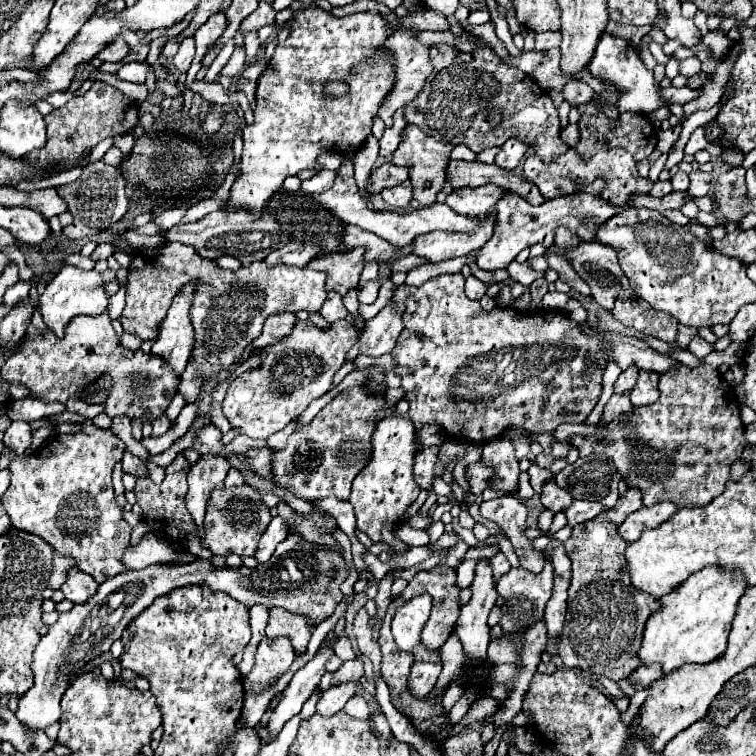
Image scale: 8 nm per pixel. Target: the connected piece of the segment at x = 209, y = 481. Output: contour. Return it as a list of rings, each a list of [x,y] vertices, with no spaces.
[[[204,455],[188,471],[190,489],[186,495],[186,507],[198,527],[200,539],[204,539],[204,515],[206,515],[210,495],[214,489],[224,487],[224,479],[228,475],[228,469],[230,469],[230,465],[226,459],[214,457],[214,455]]]

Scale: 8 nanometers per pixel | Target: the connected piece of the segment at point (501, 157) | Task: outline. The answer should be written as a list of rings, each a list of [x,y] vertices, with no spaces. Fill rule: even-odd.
[[[512,137],[502,145],[500,153],[496,155],[496,165],[504,167],[504,169],[516,169],[520,165],[520,161],[528,155],[528,151],[530,151],[530,145]]]

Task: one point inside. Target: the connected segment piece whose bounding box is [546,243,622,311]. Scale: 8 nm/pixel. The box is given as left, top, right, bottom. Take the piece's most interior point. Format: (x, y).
(598, 264)

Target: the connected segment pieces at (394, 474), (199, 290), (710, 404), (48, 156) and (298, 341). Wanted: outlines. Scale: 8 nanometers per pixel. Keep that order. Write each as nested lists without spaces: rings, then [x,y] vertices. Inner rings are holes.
[[[394,415],[378,423],[372,435],[372,459],[366,469],[354,479],[350,503],[354,505],[358,531],[364,531],[372,543],[382,541],[382,527],[388,523],[390,529],[404,519],[406,509],[416,501],[420,487],[414,481],[412,465],[414,465],[414,425],[410,423],[408,415]]]
[[[166,241],[158,247],[142,247],[142,249],[132,251],[132,259],[128,265],[128,277],[126,277],[128,305],[120,317],[124,331],[138,335],[142,341],[156,341],[158,329],[170,309],[174,295],[186,283],[196,285],[196,293],[194,293],[194,301],[192,301],[192,309],[190,309],[190,321],[194,327],[194,349],[192,349],[192,357],[188,361],[188,367],[182,375],[182,381],[178,385],[178,391],[186,403],[198,401],[200,393],[204,389],[210,389],[216,383],[218,373],[222,369],[228,369],[240,361],[244,349],[262,333],[262,325],[264,325],[266,317],[270,317],[274,313],[288,313],[288,311],[298,313],[302,309],[308,313],[314,313],[322,307],[322,303],[326,299],[326,287],[324,287],[326,273],[322,273],[322,271],[314,271],[310,267],[300,269],[300,267],[290,267],[290,265],[274,265],[272,267],[266,261],[250,263],[248,267],[240,267],[238,271],[224,271],[214,261],[202,259],[194,251],[194,247]]]
[[[730,343],[726,351],[714,351],[706,355],[698,367],[678,365],[660,375],[660,397],[656,403],[646,407],[634,407],[632,413],[622,413],[606,425],[606,433],[594,435],[572,435],[570,445],[578,447],[580,457],[588,457],[590,453],[604,455],[616,467],[628,487],[636,487],[642,491],[644,505],[654,505],[660,501],[672,501],[678,507],[704,507],[712,499],[716,499],[726,481],[730,479],[730,467],[740,459],[744,447],[748,447],[744,439],[744,423],[740,419],[740,403],[734,395],[734,387],[724,381],[718,367],[721,364],[734,364],[743,359],[743,348],[740,343]]]
[[[94,81],[90,91],[70,99],[64,107],[54,109],[44,121],[48,131],[46,145],[26,155],[26,159],[30,159],[30,163],[42,163],[42,167],[46,167],[46,163],[66,163],[66,159],[74,163],[82,151],[92,149],[102,139],[132,131],[138,125],[138,103],[102,81]]]
[[[346,319],[326,331],[314,327],[310,321],[298,321],[298,327],[294,327],[292,335],[282,343],[262,349],[260,367],[238,375],[228,387],[222,413],[230,421],[230,427],[252,439],[268,439],[272,433],[284,429],[290,421],[300,417],[314,399],[330,389],[334,373],[342,367],[346,351],[356,339],[358,333]]]

